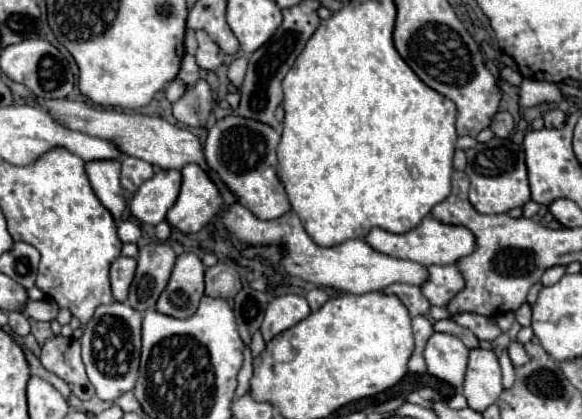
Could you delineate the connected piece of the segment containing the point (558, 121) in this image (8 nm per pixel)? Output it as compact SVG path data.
M548 110L548 114L544 114L544 124L546 128L562 128L566 120L566 114L562 110Z

